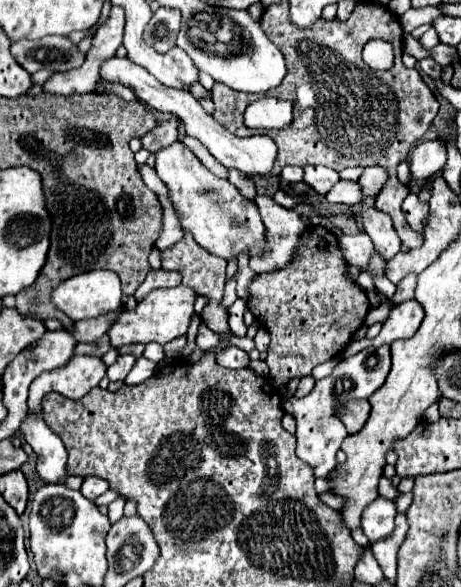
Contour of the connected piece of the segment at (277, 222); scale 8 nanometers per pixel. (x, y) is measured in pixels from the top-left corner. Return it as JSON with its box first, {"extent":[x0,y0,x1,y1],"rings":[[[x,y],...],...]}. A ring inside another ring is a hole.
{"extent":[249,194,311,274],"rings":[[[257,194],[255,204],[259,206],[261,218],[267,228],[267,254],[263,254],[261,258],[251,258],[249,266],[255,274],[267,274],[281,270],[297,258],[299,238],[311,226],[303,222],[295,210],[287,210],[275,204],[269,196]]]}

